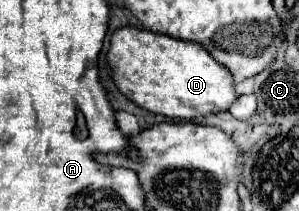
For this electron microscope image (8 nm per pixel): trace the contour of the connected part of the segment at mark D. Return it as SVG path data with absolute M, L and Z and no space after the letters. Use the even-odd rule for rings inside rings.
M126 25L112 33L106 57L110 77L122 95L142 109L170 119L190 121L208 113L226 111L238 97L228 69L218 65L204 47L190 41L178 41L168 35Z

